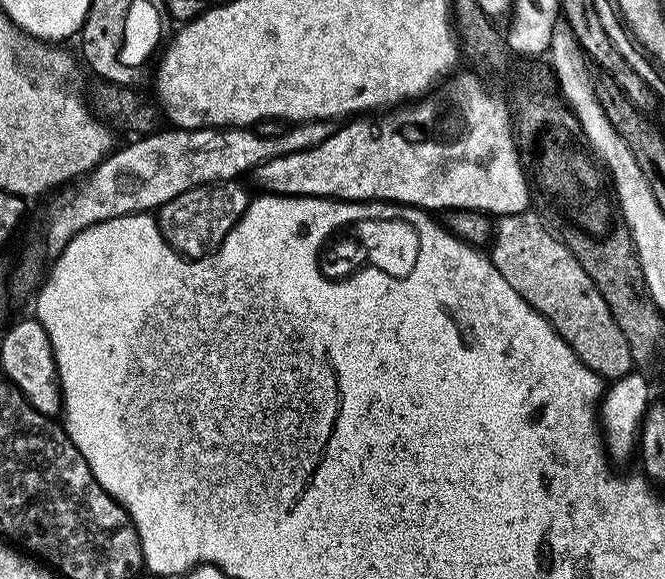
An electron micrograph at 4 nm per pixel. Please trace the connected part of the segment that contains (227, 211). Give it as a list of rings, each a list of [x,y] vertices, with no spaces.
[[[233,182],[227,186],[207,184],[194,190],[186,190],[182,198],[174,198],[158,213],[160,233],[168,247],[174,249],[185,260],[205,260],[223,246],[226,238],[248,213],[254,196],[243,188],[243,183]]]

